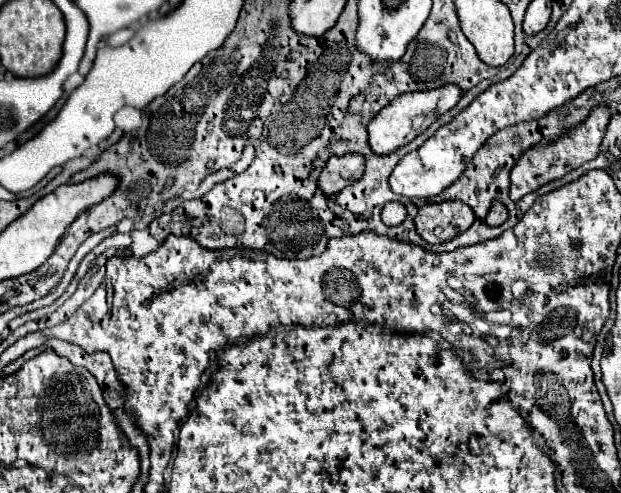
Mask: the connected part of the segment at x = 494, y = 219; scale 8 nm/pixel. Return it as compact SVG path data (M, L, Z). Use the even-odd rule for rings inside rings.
M492 204L490 212L488 212L488 216L486 216L486 224L488 224L488 226L500 226L500 224L506 222L506 218L508 218L506 208L504 208L502 204Z

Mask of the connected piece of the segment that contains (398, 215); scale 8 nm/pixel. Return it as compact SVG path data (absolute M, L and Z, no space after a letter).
M388 202L382 208L382 222L386 226L400 226L406 218L406 206L402 202Z

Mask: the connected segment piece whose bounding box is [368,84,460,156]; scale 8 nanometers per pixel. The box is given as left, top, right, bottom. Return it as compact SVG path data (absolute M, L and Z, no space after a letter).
M446 84L440 86L436 90L426 90L426 92L410 92L410 94L400 94L398 98L394 98L388 106L384 106L374 120L368 124L368 144L370 150L378 156L386 156L392 154L394 150L398 150L400 146L408 144L410 140L414 140L418 134L422 134L432 122L436 122L438 116L442 116L444 112L448 112L450 108L454 108L460 100L460 90L454 88L454 84Z

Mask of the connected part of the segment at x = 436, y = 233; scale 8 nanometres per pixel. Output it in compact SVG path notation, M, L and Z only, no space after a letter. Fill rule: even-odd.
M442 202L442 204L426 204L418 208L418 216L414 218L416 232L428 242L428 244L442 244L452 240L454 236L466 232L470 224L474 222L474 212L464 202Z

